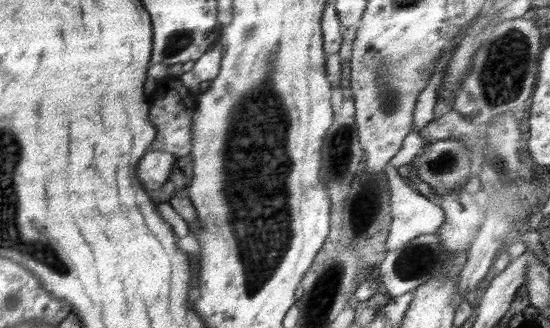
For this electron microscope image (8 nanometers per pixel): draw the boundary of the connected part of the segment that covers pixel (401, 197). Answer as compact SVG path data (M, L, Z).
M390 163L385 168L385 173L388 177L388 183L391 189L391 203L390 203L390 231L386 239L386 248L381 256L393 249L406 246L412 239L423 234L437 234L439 228L445 220L445 213L440 206L433 204L428 198L415 192L406 180L401 177Z

